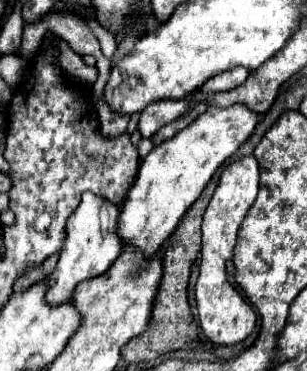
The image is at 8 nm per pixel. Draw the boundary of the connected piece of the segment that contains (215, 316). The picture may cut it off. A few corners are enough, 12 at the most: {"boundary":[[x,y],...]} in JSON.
{"boundary":[[230,163],[202,221],[196,309],[204,335],[234,345],[255,327],[226,261],[256,199],[258,163]]}

